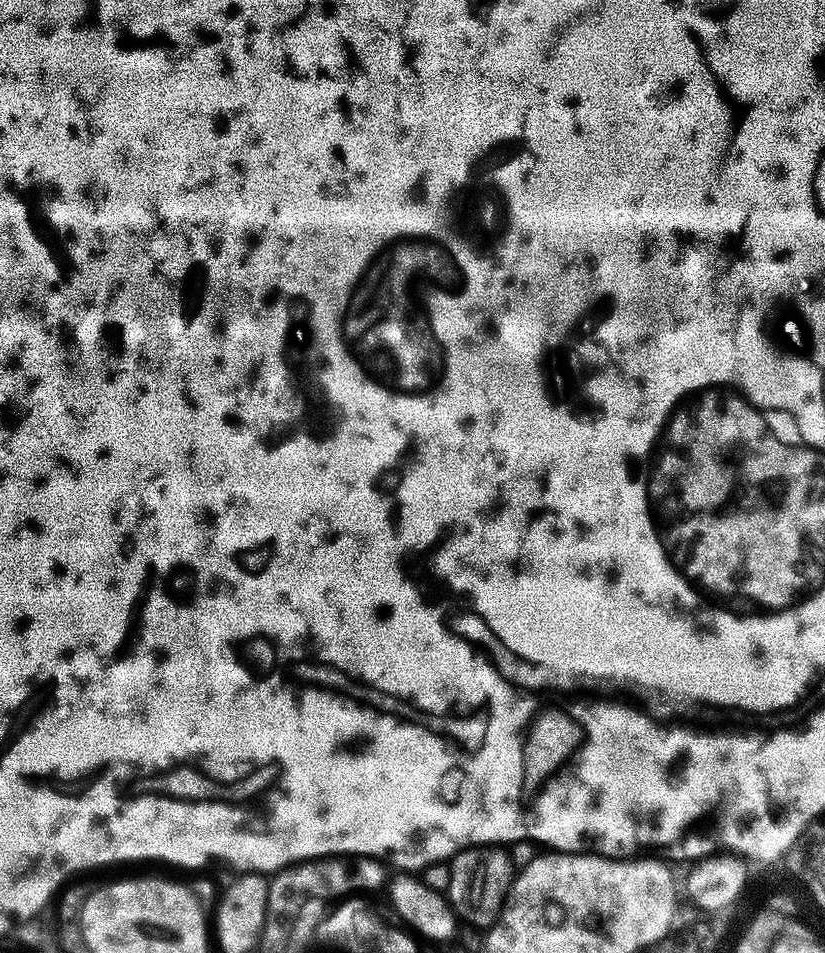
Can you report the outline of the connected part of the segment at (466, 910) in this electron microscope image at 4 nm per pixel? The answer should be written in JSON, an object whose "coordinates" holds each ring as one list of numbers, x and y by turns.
{"coordinates":[[503,847,464,848,450,861,450,886,446,893,448,903,465,925,487,930,499,920,500,911,504,909,504,899,512,888,513,879,512,858]]}

